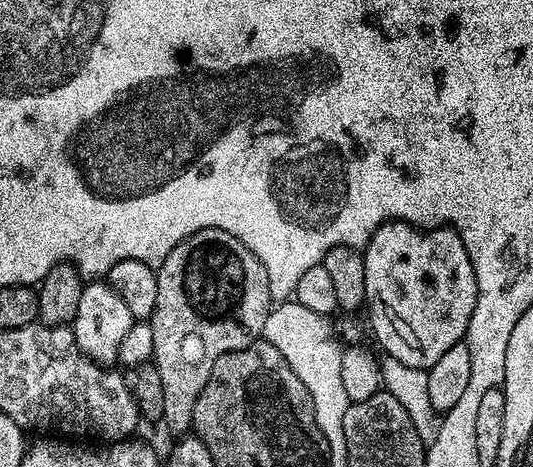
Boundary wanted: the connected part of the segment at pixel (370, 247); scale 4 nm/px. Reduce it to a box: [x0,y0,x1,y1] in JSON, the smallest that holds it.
[362,220,478,370]

